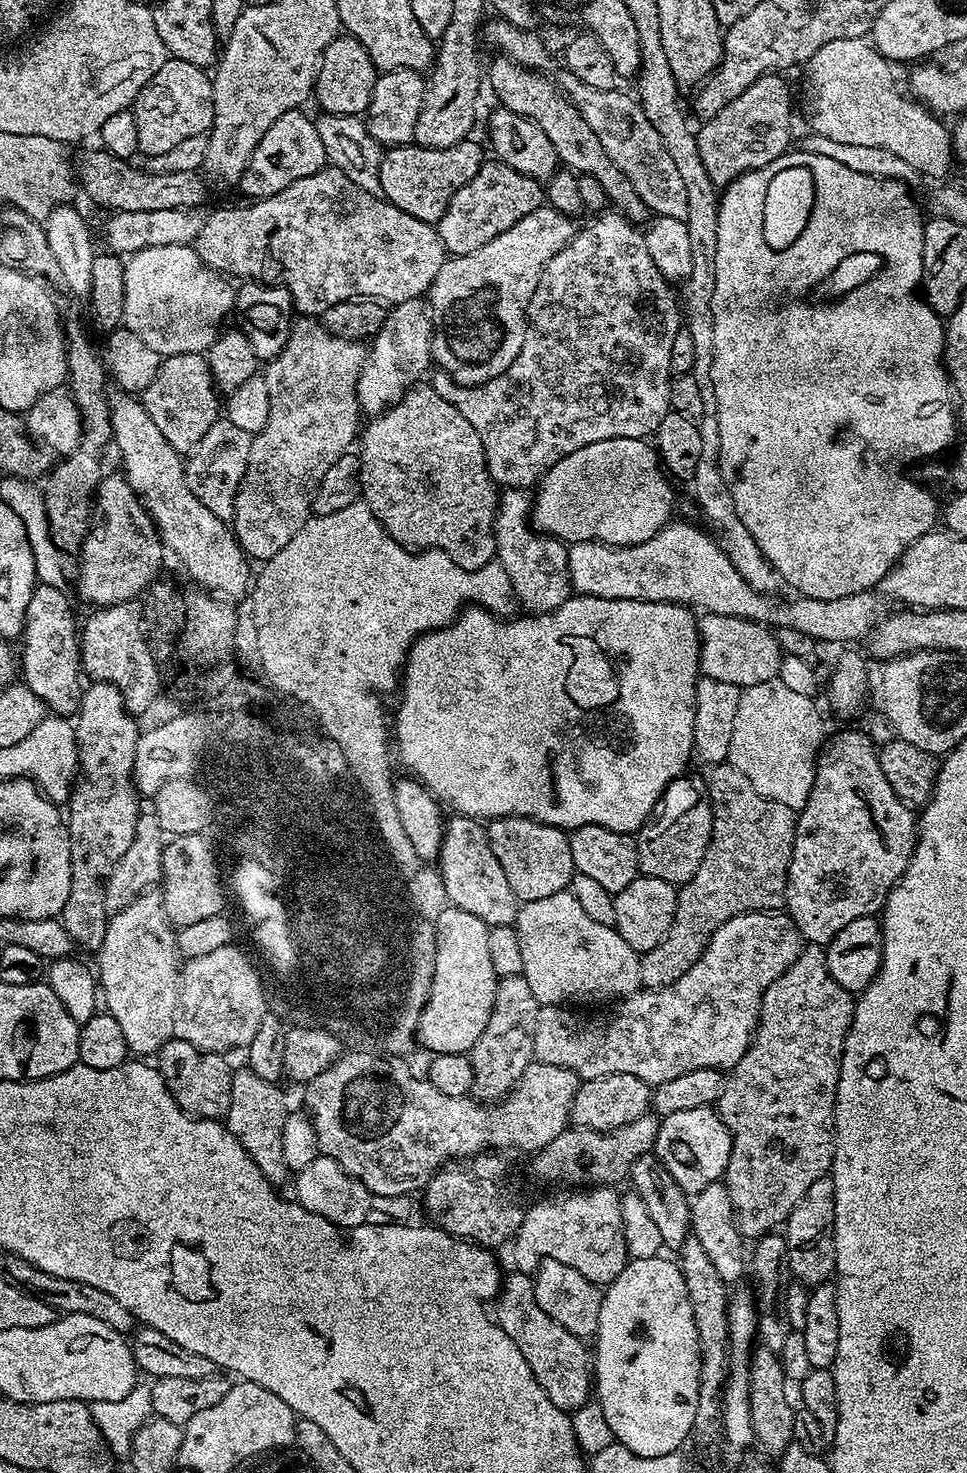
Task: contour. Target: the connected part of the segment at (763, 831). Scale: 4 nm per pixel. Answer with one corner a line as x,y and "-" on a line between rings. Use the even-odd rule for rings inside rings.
713,764
707,771
708,797
712,803
710,842
698,870
694,870
694,878
679,885
674,922
670,930
662,938
662,942
654,946
654,950
643,953
640,957
640,983
644,988
665,988
678,982
678,978
682,978
682,974
686,974
686,970
690,970
690,966
698,962
700,953
704,951
718,926
722,926
730,918
741,916
744,912
775,912
784,908
784,891
794,846
797,813
790,806
782,806
782,802
774,802
758,794
758,790
750,786
748,779
733,764

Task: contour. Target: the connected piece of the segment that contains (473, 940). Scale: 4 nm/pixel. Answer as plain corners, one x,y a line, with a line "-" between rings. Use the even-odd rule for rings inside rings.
449,906
437,922
434,976
428,1001
421,1012
418,1040
432,1054
468,1054
482,1038
494,1006
498,977
490,963
486,938
489,925
466,910

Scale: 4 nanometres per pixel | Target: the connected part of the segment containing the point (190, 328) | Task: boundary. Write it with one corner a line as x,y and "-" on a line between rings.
171,244
170,246
152,246
141,252
134,252
127,257
124,266
126,278
126,298
124,299
123,327
128,328
150,350
160,357
177,356
178,354
207,353
222,331
224,319
229,319
236,306
236,288
221,273
208,268
202,258
198,258
192,244

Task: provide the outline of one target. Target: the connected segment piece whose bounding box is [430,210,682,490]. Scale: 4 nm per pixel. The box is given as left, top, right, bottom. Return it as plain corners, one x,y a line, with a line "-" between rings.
608,210
593,220
596,220
593,224
581,227
569,244
550,258
546,270
542,270
542,278
528,303
528,325
522,350
504,373
484,384
460,384
439,370
433,371
433,376
430,376
432,389
441,398
446,398
446,402
450,402
450,406
454,406
454,410
458,410
458,414
462,414
462,418
466,418
466,422
474,426
474,430
478,430
478,438
482,438
482,450
488,463
488,473
497,485
504,488
531,489
544,473
551,470
554,462
566,458
566,454
574,454
574,450
582,450
582,446
590,446
590,442
602,442
606,438
642,440
651,437
670,410
668,395
673,377
670,349
674,347
674,334
678,334
682,326
682,304
678,299
677,289
675,292
672,289
675,287
661,274
658,266
654,266
654,258
650,258
646,251
643,231
627,216
616,210

